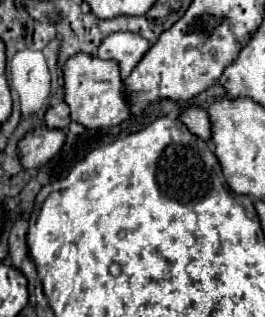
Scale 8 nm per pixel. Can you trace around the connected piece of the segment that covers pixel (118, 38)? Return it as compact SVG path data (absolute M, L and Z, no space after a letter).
M116 32L110 34L98 48L98 58L104 60L116 60L122 68L122 78L128 78L130 72L136 68L136 64L142 60L142 56L148 52L150 44L140 34L132 32Z

